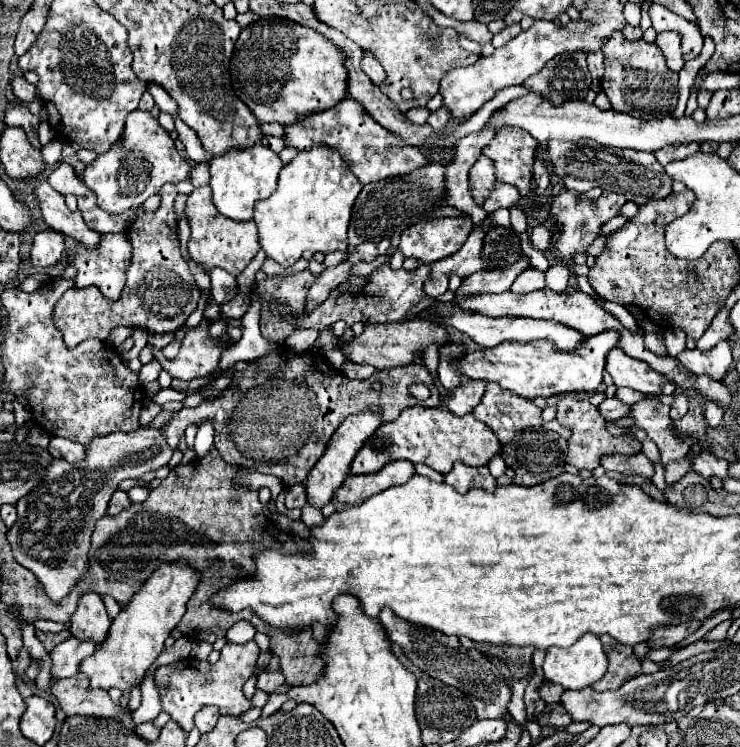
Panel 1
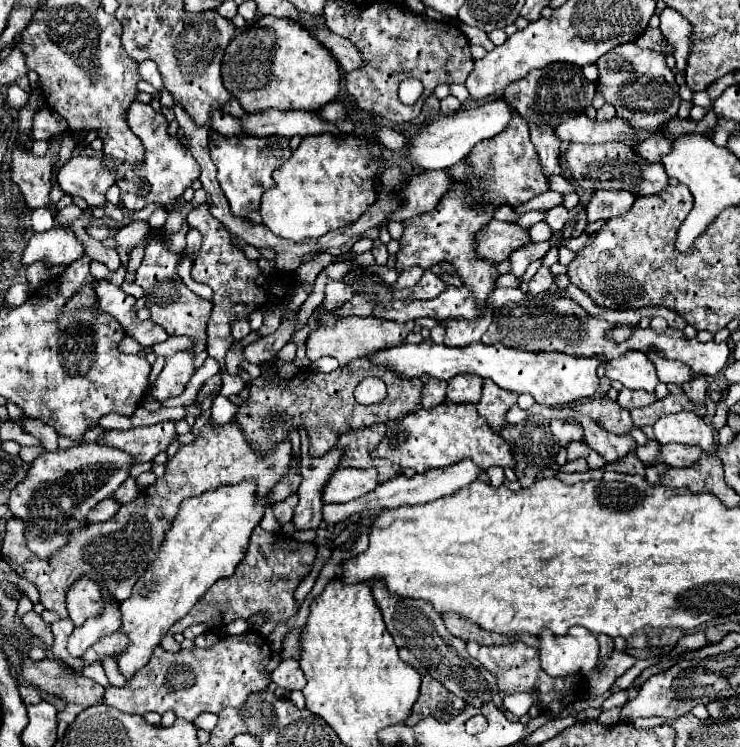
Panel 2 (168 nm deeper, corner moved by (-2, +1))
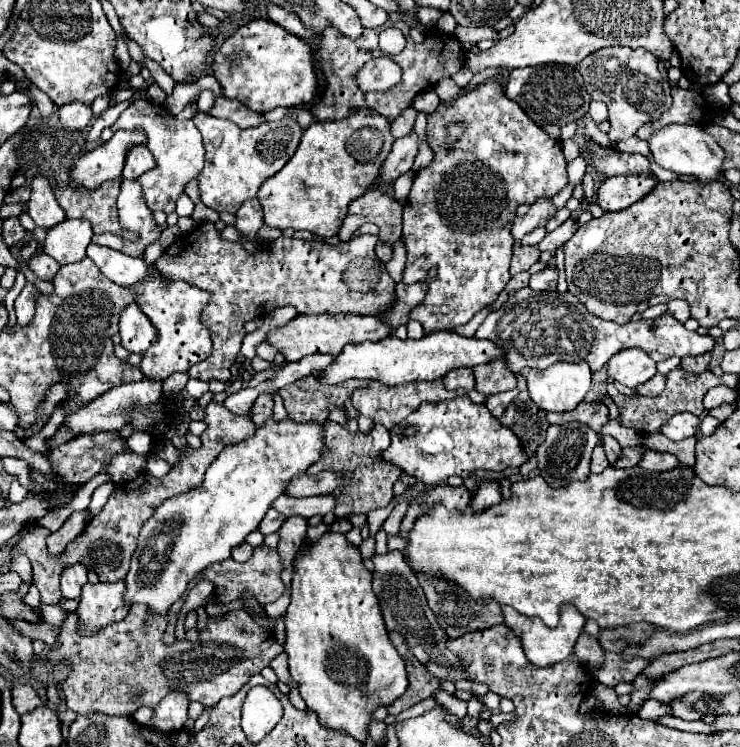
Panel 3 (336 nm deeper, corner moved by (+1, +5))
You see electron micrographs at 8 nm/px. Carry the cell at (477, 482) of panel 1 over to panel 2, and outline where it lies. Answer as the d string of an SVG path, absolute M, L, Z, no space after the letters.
M463 460L457 462L449 468L441 468L441 470L427 470L425 474L415 474L413 478L405 478L403 474L377 486L377 490L365 494L363 498L357 498L353 502L345 502L345 504L325 504L323 506L323 520L327 524L337 524L347 520L353 514L365 512L365 510L385 510L385 508L399 508L399 506L415 506L415 504L425 504L449 494L455 494L457 490L469 486L477 476L479 476L479 468L471 462L471 460Z

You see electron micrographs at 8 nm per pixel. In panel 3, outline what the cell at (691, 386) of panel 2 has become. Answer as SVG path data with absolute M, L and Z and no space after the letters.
M704 354L702 358L684 358L680 362L680 368L692 374L702 374L708 368L708 364L710 364L710 354Z

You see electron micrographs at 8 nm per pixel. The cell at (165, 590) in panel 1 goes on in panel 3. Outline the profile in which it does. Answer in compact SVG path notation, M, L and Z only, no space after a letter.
M268 418L264 426L256 428L256 434L252 438L222 450L220 456L210 464L204 482L198 488L166 500L162 506L158 506L154 516L142 526L142 532L138 536L138 548L134 550L130 572L126 576L124 602L128 606L144 604L148 606L148 614L166 616L170 606L178 598L182 598L188 584L196 580L202 570L216 562L224 562L232 556L232 548L242 544L246 536L258 528L272 502L278 496L286 494L290 480L306 472L310 464L318 462L322 452L322 424L296 424L290 418L282 422Z

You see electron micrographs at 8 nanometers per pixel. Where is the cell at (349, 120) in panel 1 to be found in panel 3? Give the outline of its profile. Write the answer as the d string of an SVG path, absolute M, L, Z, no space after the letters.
M216 98L214 108L210 110L210 114L214 114L216 118L224 118L230 120L242 128L254 128L266 122L264 114L250 110L246 104L238 102L238 100L228 100L228 98Z

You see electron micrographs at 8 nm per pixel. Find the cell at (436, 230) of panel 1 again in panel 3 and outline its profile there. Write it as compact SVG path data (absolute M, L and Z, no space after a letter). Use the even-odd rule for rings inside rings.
M498 82L480 84L478 88L458 96L454 102L440 104L436 112L427 116L426 134L434 157L430 166L416 172L408 202L404 206L402 242L406 244L408 258L402 282L430 282L430 290L424 302L410 312L410 318L418 320L424 326L426 334L432 334L438 330L454 332L454 328L468 324L474 314L498 298L510 280L508 268L514 244L514 238L510 234L510 218L516 216L516 208L520 204L534 204L538 198L552 198L558 194L568 184L568 176L560 144L548 138L542 128L532 124L524 110L504 96L504 90ZM452 120L466 122L466 138L462 138L462 142L446 146L446 126ZM430 268L438 270L438 276L434 280L428 280L426 276Z

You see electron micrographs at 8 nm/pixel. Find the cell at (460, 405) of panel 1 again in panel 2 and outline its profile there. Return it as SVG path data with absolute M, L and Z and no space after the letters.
M459 374L459 376L453 376L449 382L447 382L447 400L449 402L471 402L471 404L477 404L479 398L481 398L481 386L483 386L483 378L479 376L471 376L471 374Z

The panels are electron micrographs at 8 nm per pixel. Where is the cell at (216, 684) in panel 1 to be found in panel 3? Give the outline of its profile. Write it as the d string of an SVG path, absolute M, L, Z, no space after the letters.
M134 606L130 608L128 616L120 620L114 626L106 626L106 630L100 630L98 636L90 638L78 638L74 634L76 630L76 612L70 612L58 638L56 646L50 652L50 666L66 664L70 666L70 674L64 682L60 682L62 692L66 694L66 704L70 710L78 714L88 712L104 712L114 716L132 716L140 706L156 708L160 700L170 692L184 692L190 702L200 702L206 708L214 706L220 698L234 696L254 674L260 674L262 668L266 668L284 648L276 642L274 632L260 628L252 616L244 610L232 610L222 620L208 618L208 628L204 630L200 642L174 642L172 646L166 646L162 642L162 630L164 630L164 618L150 618L146 614L146 606Z

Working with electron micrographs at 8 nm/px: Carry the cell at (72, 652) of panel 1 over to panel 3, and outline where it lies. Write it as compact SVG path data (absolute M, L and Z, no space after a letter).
M124 582L116 584L86 584L82 588L82 600L78 604L78 634L94 636L108 624L120 622L126 618L128 610L122 606Z

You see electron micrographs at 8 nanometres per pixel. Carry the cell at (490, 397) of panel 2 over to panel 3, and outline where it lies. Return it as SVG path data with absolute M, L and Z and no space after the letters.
M490 362L486 366L476 366L474 376L476 376L476 390L486 398L496 392L516 388L516 376L508 370L504 362Z

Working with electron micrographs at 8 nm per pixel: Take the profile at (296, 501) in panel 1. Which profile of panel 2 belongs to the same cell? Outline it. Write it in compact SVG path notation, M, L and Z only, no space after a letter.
M295 494L289 496L287 500L283 500L283 502L279 502L279 504L273 506L273 514L275 514L275 518L277 518L277 522L279 522L281 526L287 524L287 522L293 518L295 506L297 506L297 496L295 496Z

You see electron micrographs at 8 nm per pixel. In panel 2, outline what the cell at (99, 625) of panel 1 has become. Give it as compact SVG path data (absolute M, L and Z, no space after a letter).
M79 578L67 592L67 612L75 626L81 626L87 618L101 614L101 590L89 578Z

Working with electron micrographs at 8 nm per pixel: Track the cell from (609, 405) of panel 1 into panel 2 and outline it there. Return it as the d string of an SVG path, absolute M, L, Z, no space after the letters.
M623 388L619 392L619 398L617 402L627 408L627 410L633 410L633 408L641 408L641 406L649 406L657 400L655 394L649 394L645 390L629 390L629 388Z

